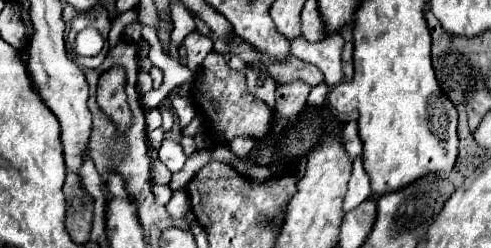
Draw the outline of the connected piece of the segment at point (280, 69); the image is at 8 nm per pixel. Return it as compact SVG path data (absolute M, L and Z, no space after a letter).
M297 58L285 60L285 62L275 62L275 64L267 62L265 68L273 76L275 84L287 84L293 80L303 80L309 86L317 86L323 82L323 74L321 74L321 70L317 70L317 66L313 66L309 62L301 62Z

